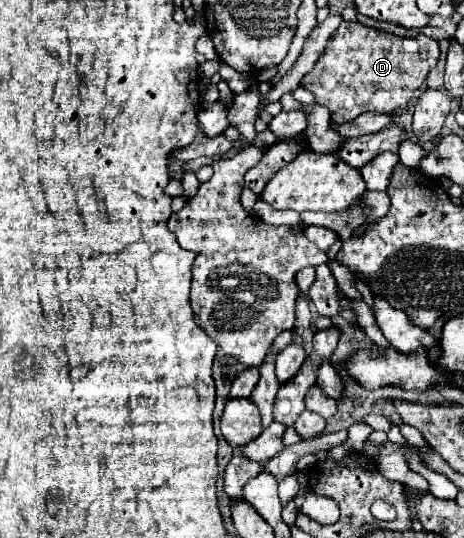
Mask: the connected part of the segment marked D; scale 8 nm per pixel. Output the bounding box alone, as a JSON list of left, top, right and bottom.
[300,20,438,124]

